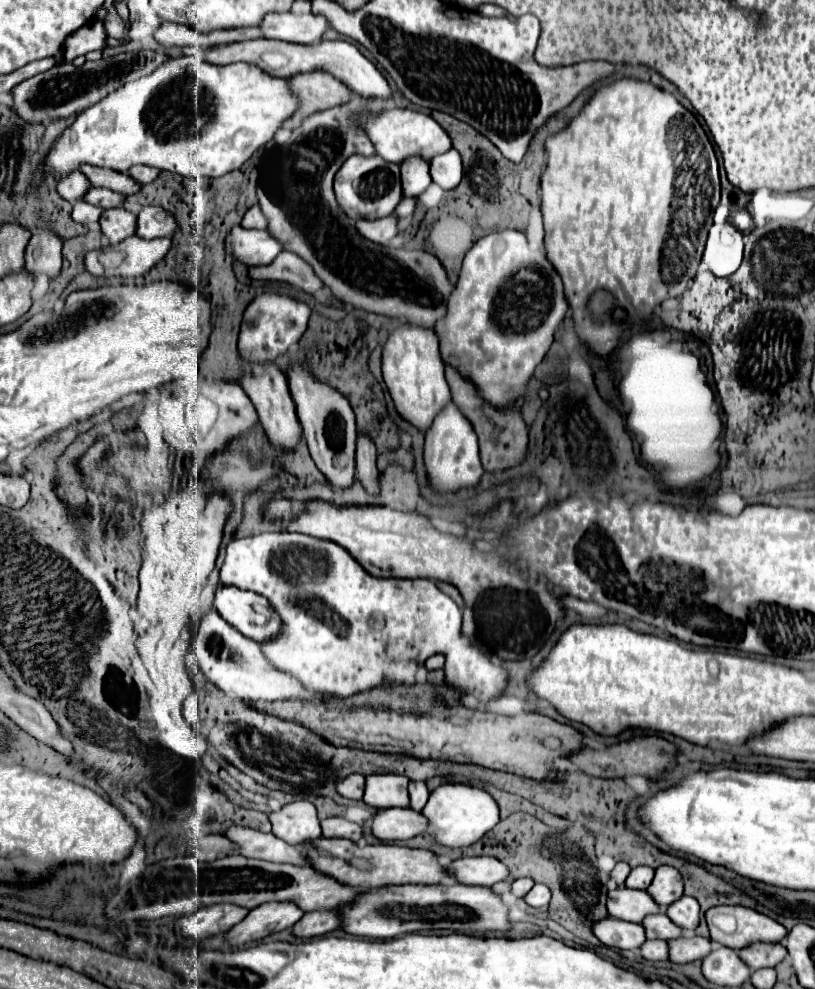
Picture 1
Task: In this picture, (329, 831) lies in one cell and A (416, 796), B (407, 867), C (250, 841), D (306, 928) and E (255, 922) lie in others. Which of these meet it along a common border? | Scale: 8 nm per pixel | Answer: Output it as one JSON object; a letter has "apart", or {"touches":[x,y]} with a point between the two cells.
{"A":"apart","B":{"touches":[341,837]},"C":"apart","D":"apart","E":"apart"}

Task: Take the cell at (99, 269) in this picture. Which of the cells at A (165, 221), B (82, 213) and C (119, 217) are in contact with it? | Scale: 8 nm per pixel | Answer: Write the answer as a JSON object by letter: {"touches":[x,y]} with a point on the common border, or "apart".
{"A":{"touches":[151,239]},"B":"apart","C":{"touches":[120,241]}}

